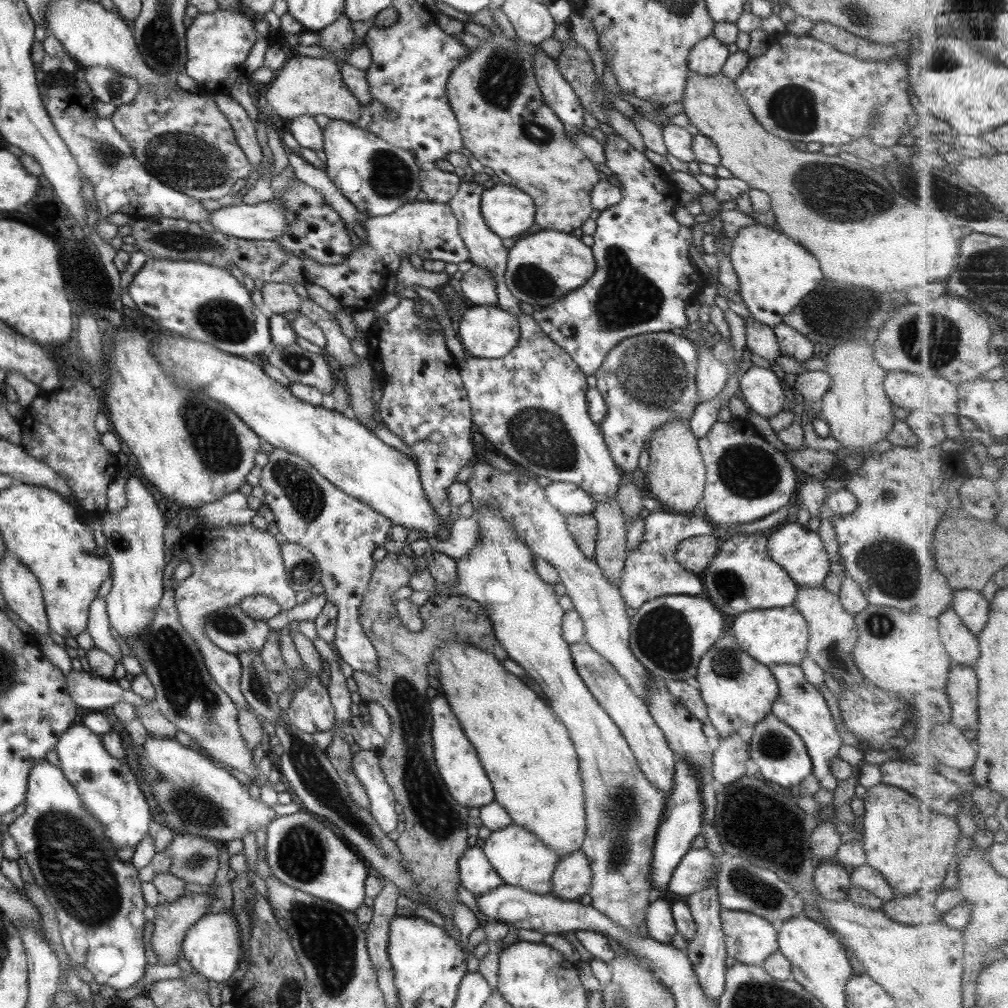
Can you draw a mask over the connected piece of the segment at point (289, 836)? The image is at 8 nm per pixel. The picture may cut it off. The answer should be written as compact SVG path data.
M310 811L276 817L267 827L264 848L271 872L282 884L353 913L364 904L365 882L371 873L370 867L353 847L318 821Z

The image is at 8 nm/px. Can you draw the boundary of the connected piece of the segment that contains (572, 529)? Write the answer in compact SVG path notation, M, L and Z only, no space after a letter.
M566 515L566 528L584 556L594 560L598 532L596 518L593 515Z

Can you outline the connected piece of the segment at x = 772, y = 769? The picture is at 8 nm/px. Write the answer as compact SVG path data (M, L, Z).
M773 713L754 725L754 733L749 742L749 755L758 764L760 778L771 780L786 788L800 785L809 774L813 773L813 764L804 741Z

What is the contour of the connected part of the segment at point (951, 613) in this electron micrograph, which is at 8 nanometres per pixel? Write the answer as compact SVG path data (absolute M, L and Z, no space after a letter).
M953 606L939 616L939 622L942 624L944 644L955 663L976 668L983 656L979 635L968 628Z

